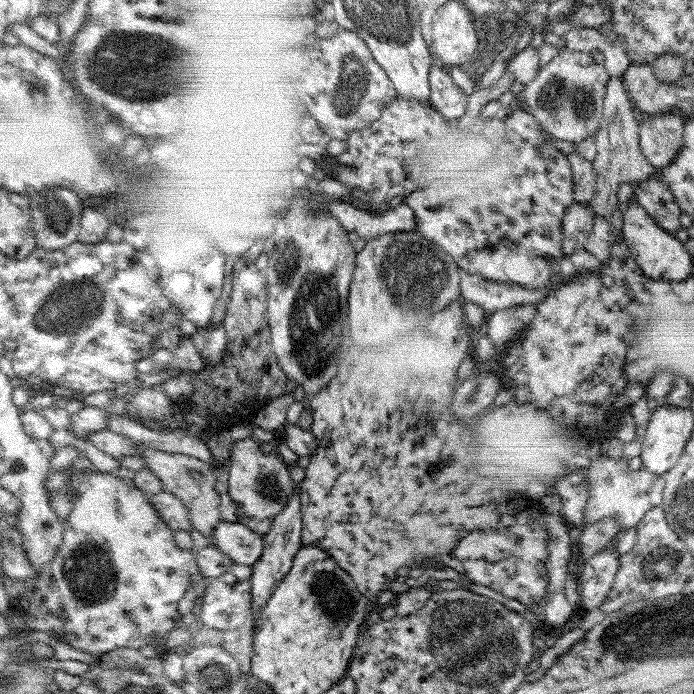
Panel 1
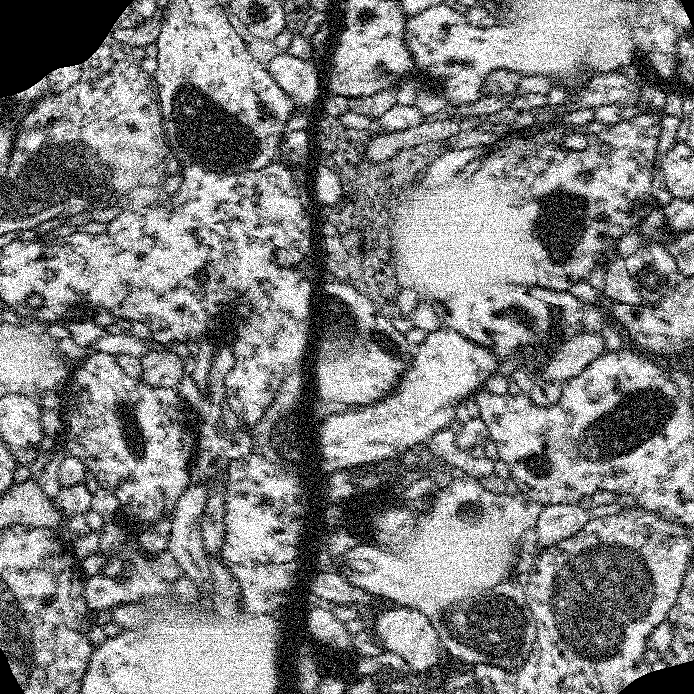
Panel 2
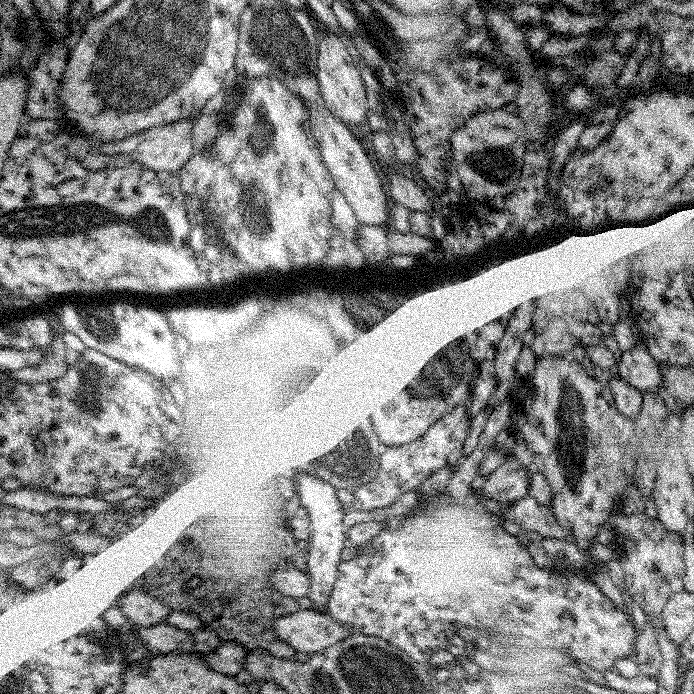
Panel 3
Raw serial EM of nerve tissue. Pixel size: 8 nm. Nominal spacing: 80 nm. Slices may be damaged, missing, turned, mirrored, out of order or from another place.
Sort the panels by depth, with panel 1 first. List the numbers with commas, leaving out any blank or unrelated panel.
1, 2, 3

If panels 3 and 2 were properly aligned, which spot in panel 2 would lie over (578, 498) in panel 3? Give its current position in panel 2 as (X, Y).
(102, 375)

